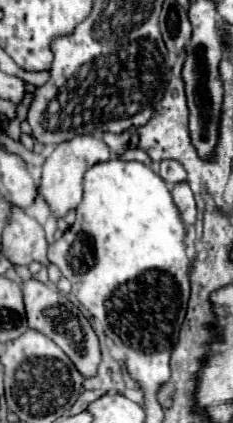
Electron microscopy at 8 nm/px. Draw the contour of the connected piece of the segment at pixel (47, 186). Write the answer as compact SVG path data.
M77 135L73 141L65 141L57 145L51 155L47 157L43 165L43 175L41 175L41 185L39 193L51 207L55 217L65 217L71 209L77 209L77 205L83 199L83 175L87 169L91 169L95 163L109 161L111 151L109 147L95 135Z

